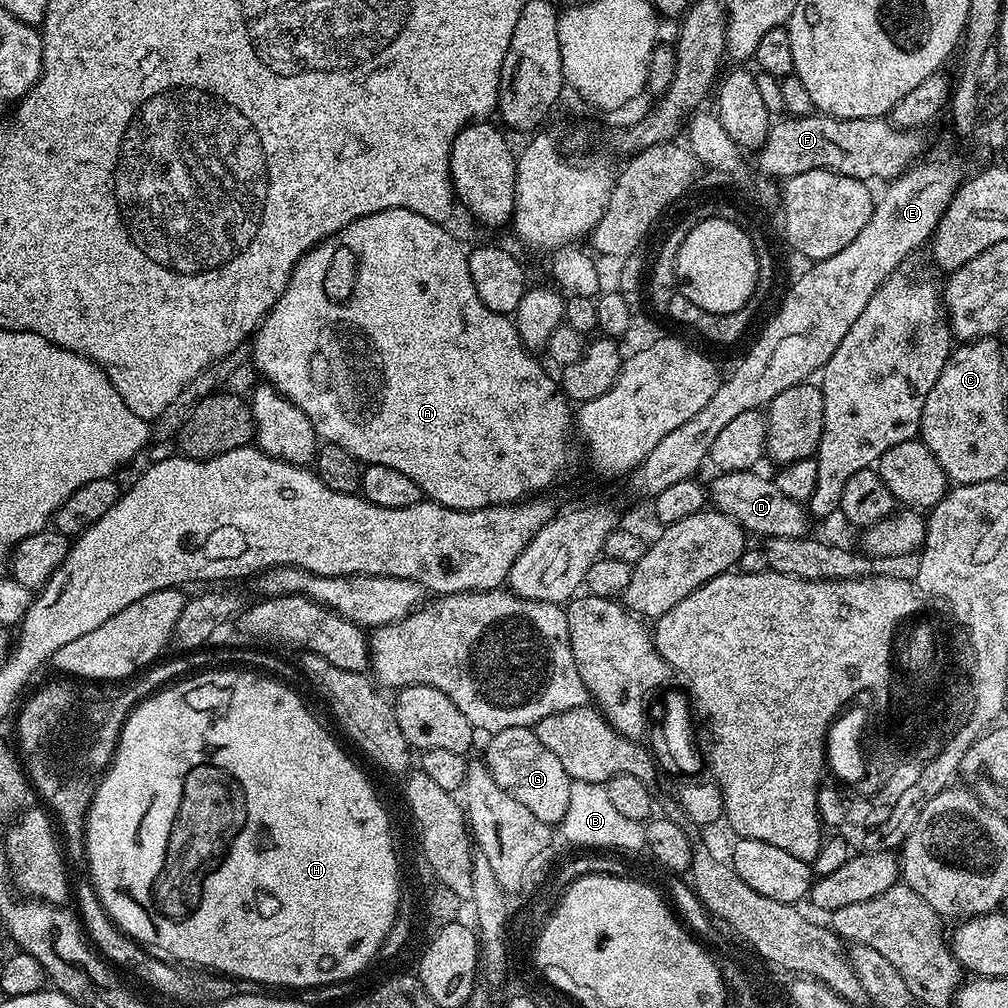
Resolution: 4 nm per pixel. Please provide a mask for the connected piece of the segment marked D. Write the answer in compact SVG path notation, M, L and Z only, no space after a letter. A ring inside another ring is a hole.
M759 471L720 472L706 488L713 509L738 521L745 533L752 532L759 538L777 536L778 538L798 538L809 535L808 509L801 501L786 498L782 490L778 490L775 479L759 476Z

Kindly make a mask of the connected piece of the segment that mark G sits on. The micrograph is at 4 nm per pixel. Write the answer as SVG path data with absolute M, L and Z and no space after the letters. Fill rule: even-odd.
M511 728L495 733L491 737L488 749L482 753L482 759L487 764L494 782L502 786L534 818L546 825L556 826L564 819L566 806L570 806L570 786L572 779L566 774L562 762L558 762L555 754L550 754L542 742L538 742L532 728Z

